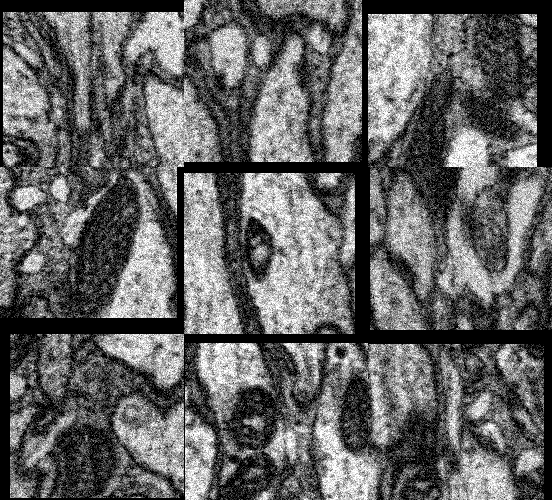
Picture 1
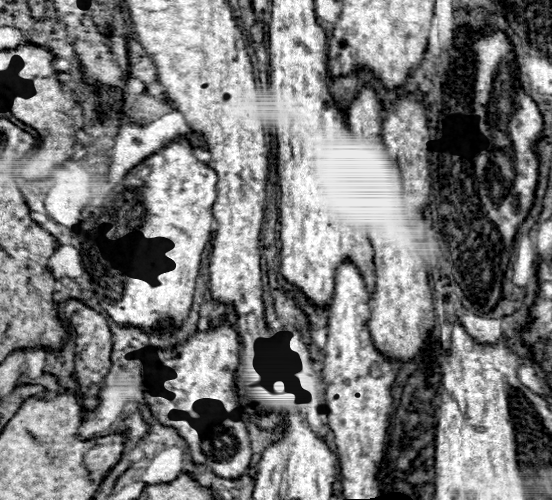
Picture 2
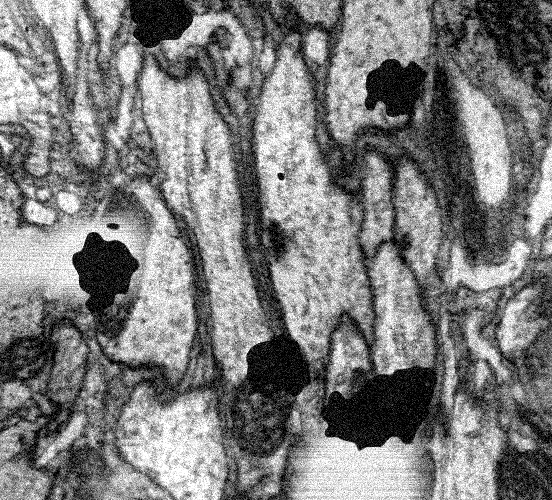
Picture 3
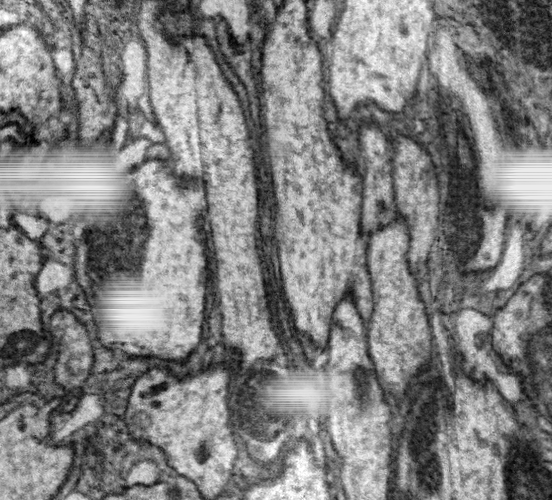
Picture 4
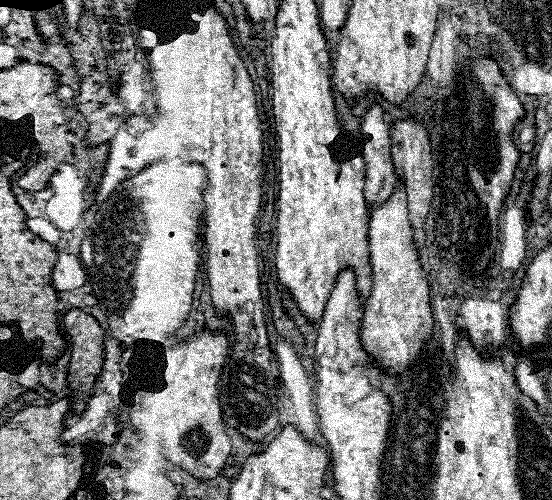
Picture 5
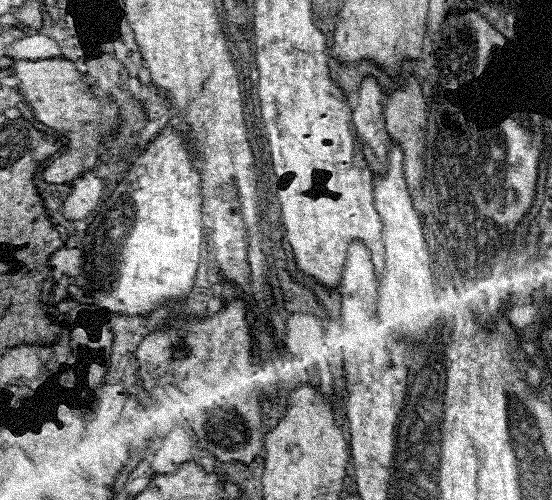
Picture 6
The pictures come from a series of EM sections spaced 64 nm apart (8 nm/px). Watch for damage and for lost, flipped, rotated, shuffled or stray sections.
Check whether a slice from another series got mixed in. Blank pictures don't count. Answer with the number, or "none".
none

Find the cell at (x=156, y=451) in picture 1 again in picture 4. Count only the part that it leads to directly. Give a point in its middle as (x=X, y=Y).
(x=185, y=417)

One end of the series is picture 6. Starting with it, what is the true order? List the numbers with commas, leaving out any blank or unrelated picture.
6, 2, 5, 4, 3, 1

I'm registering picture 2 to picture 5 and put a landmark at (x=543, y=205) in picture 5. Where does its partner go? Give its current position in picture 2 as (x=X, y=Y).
(x=551, y=228)

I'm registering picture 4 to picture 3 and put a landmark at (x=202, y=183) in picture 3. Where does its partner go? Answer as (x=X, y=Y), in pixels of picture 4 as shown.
(x=214, y=170)

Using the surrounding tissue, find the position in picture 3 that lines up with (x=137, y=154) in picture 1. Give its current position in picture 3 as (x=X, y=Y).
(x=130, y=149)

